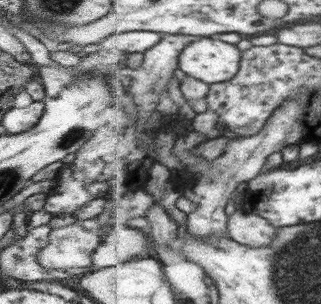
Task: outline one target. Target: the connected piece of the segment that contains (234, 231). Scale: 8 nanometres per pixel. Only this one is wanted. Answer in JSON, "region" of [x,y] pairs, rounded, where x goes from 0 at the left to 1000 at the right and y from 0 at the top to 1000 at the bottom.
{"region":[[[735,694],[713,717],[713,780],[779,813],[829,813],[872,750],[794,701]]]}

